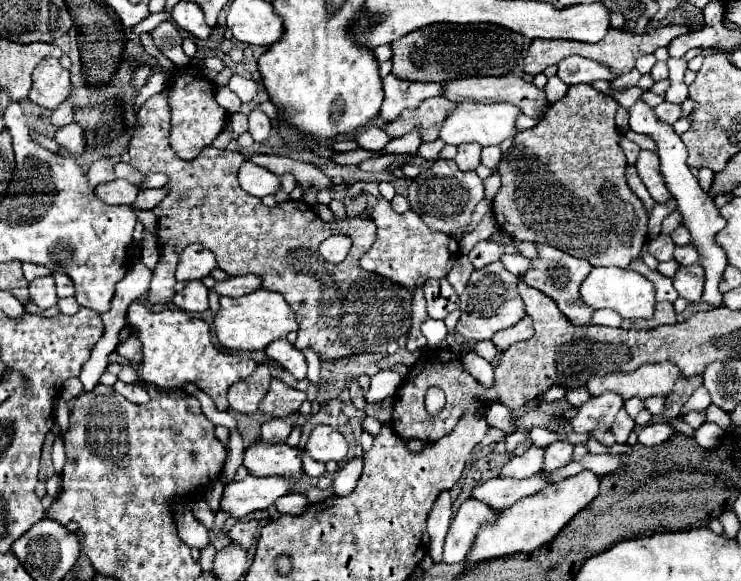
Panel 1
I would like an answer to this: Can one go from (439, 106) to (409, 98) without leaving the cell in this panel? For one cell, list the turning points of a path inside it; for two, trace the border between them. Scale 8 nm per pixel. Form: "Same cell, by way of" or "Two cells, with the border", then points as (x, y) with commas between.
Two cells, with the border (384, 125), (399, 119), (405, 110), (416, 110), (416, 107), (419, 107), (426, 99), (443, 96)

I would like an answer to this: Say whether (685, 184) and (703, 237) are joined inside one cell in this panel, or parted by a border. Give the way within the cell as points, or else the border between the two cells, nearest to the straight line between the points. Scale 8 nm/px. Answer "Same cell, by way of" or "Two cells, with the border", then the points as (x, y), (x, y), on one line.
Same cell, by way of (697, 211)

